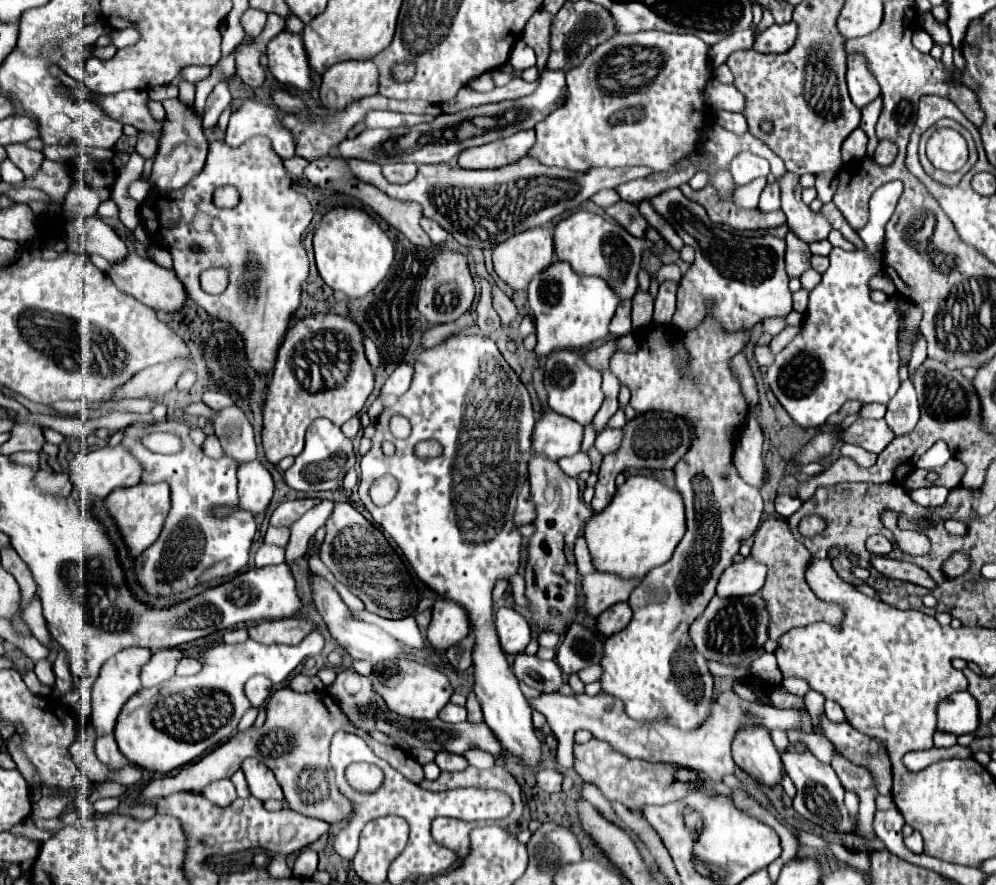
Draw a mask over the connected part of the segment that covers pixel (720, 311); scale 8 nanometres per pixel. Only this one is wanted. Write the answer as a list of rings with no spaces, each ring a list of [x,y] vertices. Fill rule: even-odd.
[[[681,189],[653,197],[651,205],[675,229],[685,245],[695,249],[695,263],[683,275],[677,291],[677,311],[671,321],[675,331],[693,331],[709,317],[725,331],[743,331],[767,317],[789,315],[793,307],[785,271],[785,239],[775,235],[739,237],[737,247],[737,235],[711,223],[705,209],[687,199]]]

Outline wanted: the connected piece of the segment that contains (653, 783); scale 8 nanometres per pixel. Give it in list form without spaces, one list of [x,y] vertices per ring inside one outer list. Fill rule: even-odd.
[[[591,739],[583,745],[573,745],[575,771],[583,781],[593,783],[601,789],[603,797],[609,801],[619,801],[631,811],[641,811],[645,805],[667,805],[685,799],[689,793],[703,793],[715,797],[717,791],[711,789],[695,771],[677,767],[673,763],[649,763],[641,759],[629,759],[613,751],[605,741]]]

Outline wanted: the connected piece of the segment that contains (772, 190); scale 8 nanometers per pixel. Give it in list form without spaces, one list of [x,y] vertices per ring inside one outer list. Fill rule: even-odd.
[[[771,183],[763,189],[761,199],[759,199],[759,207],[761,211],[769,213],[769,211],[777,211],[781,207],[781,189],[777,183]]]

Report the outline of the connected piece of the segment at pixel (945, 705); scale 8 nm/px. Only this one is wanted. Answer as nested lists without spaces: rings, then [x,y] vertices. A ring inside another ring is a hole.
[[[969,691],[953,693],[937,707],[937,729],[953,735],[973,733],[979,727],[979,705]]]

